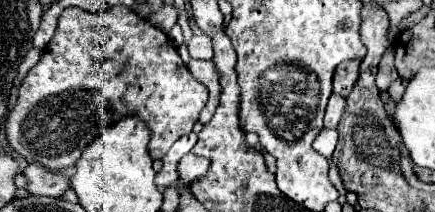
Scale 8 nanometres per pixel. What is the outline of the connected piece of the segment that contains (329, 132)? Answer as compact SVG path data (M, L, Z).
M322 129L322 133L316 137L316 141L312 145L320 155L330 159L336 143L338 143L338 131L336 129Z

